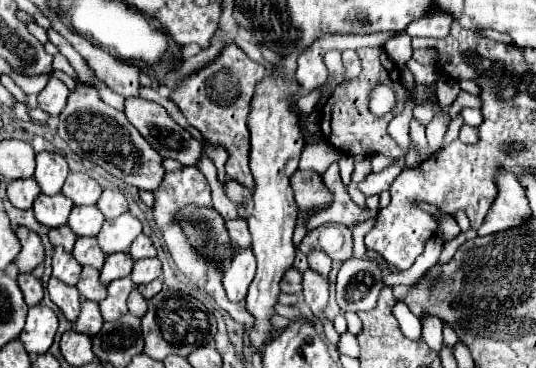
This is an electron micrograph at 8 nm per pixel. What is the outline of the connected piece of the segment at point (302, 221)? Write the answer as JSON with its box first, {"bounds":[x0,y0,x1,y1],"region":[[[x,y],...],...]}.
{"bounds":[293,204,330,248],"region":[[[326,204],[326,205],[323,205],[317,209],[311,209],[311,210],[298,212],[297,223],[296,223],[294,234],[293,234],[293,242],[294,242],[295,248],[297,248],[300,241],[307,234],[307,229],[306,229],[307,218],[309,218],[310,216],[312,216],[314,214],[319,213],[320,211],[328,208],[329,206],[330,206],[329,204]]]}

